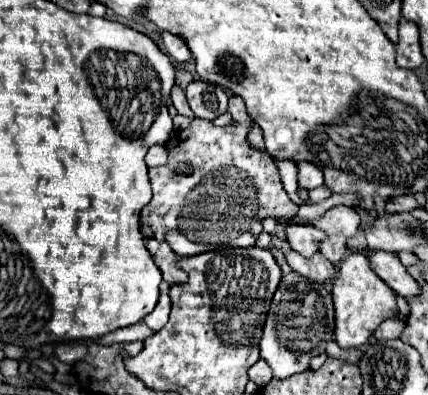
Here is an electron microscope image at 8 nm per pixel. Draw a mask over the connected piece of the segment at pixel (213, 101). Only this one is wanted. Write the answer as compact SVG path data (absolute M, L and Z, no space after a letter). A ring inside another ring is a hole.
M193 80L187 90L187 102L197 118L215 120L217 116L225 114L227 110L227 94L223 88L207 84L203 80Z

